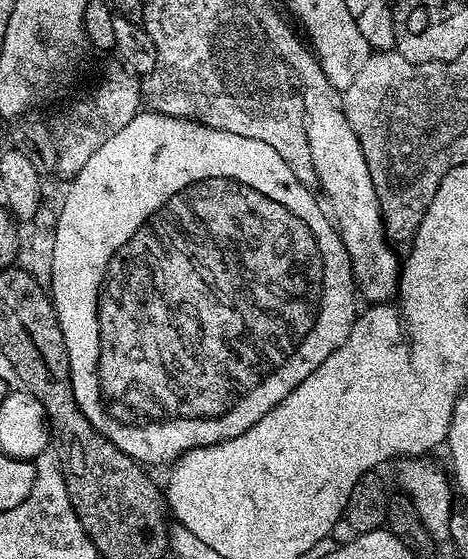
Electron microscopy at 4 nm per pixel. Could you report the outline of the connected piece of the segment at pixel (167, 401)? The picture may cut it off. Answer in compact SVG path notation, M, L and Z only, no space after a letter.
M140 112L89 156L85 168L70 179L68 186L71 187L63 198L63 207L57 210L49 297L55 305L69 360L73 396L89 424L135 462L148 467L166 467L187 450L241 436L241 432L253 428L265 412L281 404L313 368L321 368L325 359L345 344L357 317L357 287L349 252L345 252L345 244L339 239L328 211L318 197L311 195L314 194L312 187L301 184L289 164L285 164L269 144L261 144L261 140L249 136L233 136L233 132L221 132L187 118Z

